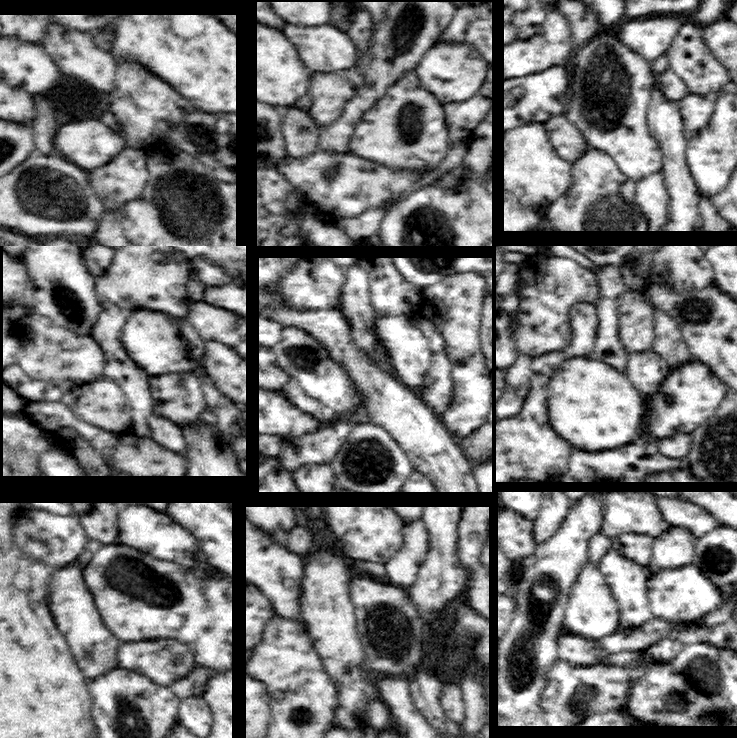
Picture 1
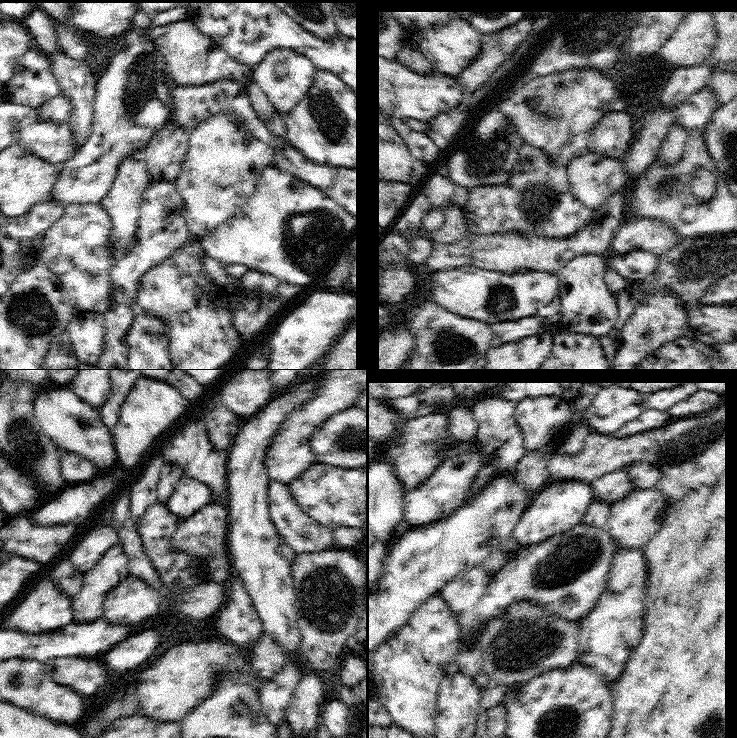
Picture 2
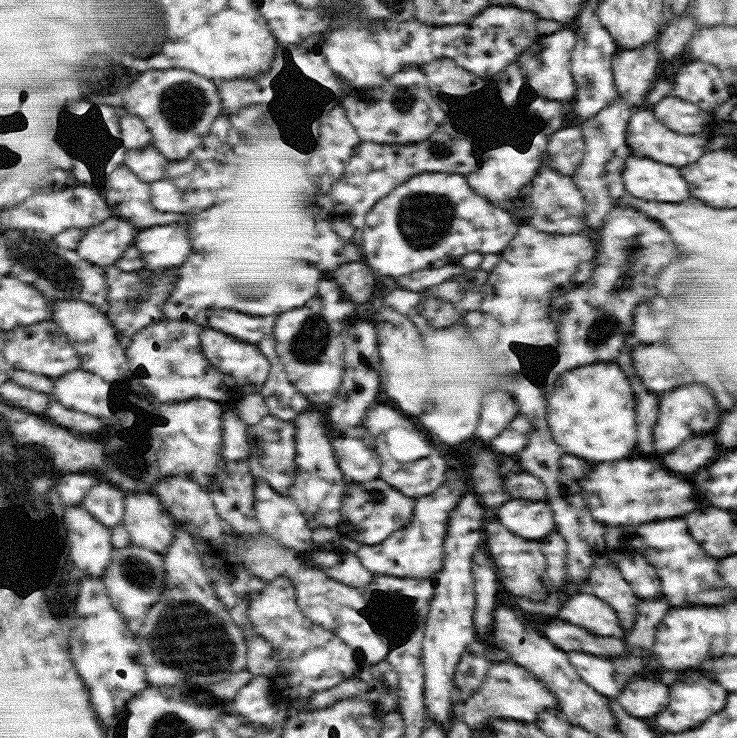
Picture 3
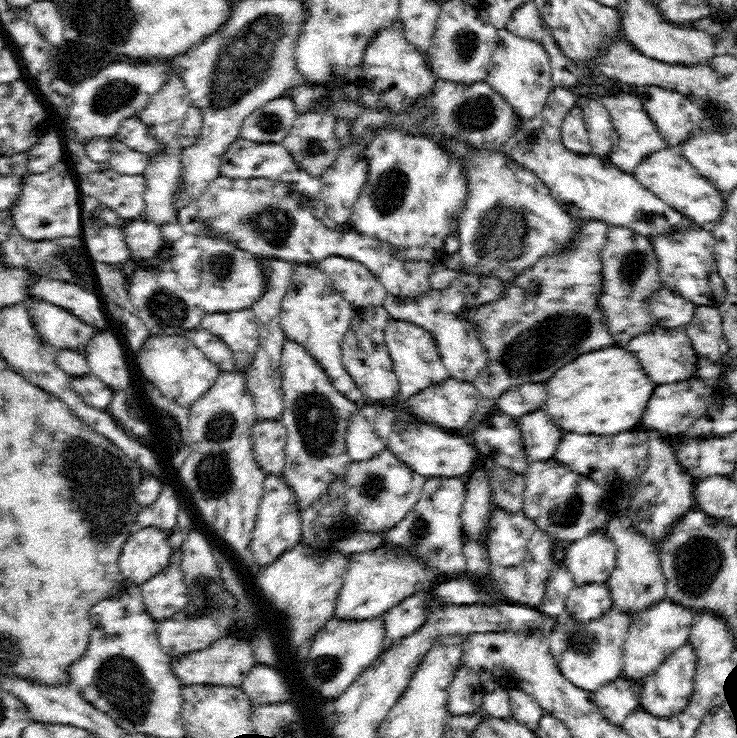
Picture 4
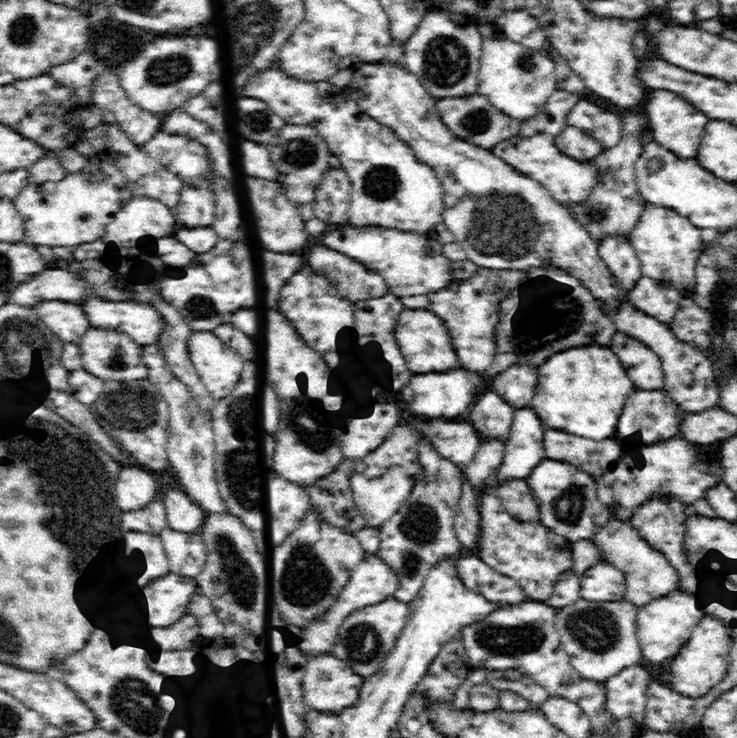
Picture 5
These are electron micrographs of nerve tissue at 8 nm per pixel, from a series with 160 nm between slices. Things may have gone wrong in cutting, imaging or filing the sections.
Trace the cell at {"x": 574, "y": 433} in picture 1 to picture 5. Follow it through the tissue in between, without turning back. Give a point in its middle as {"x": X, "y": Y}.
{"x": 582, "y": 390}

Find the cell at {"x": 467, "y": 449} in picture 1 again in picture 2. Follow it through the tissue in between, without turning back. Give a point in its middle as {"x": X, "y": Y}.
{"x": 221, "y": 426}

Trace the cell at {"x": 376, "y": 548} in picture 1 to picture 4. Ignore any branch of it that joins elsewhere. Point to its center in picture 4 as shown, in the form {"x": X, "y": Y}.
{"x": 381, "y": 492}

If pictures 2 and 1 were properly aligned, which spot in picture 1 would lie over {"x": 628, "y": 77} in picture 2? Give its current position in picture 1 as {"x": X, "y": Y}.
{"x": 92, "y": 90}

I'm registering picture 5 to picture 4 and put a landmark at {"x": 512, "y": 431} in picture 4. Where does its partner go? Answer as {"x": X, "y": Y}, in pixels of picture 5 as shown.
{"x": 505, "y": 427}

